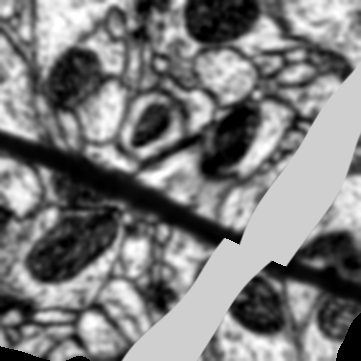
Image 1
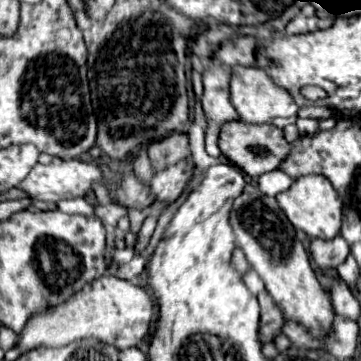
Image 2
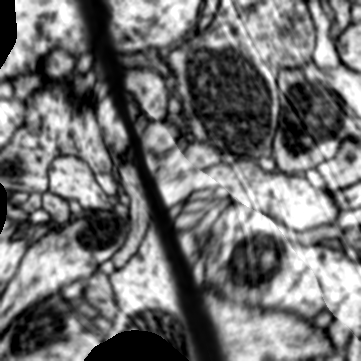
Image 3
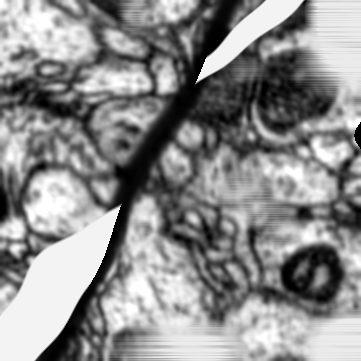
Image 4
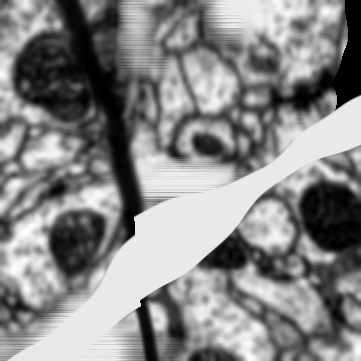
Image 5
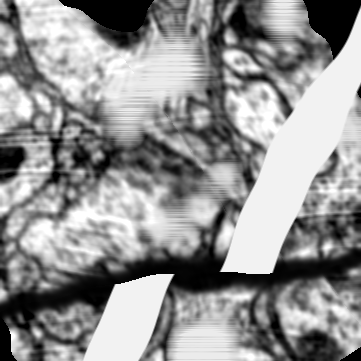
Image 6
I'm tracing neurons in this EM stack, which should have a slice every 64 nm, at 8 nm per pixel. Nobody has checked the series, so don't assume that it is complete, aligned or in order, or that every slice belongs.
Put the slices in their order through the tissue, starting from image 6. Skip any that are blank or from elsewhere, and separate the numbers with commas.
6, 3, 4, 2, 5, 1

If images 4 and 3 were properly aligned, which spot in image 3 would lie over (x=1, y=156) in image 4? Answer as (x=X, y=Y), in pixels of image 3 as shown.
(x=34, y=147)

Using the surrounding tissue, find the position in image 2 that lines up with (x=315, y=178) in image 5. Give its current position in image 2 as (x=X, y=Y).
(x=360, y=155)

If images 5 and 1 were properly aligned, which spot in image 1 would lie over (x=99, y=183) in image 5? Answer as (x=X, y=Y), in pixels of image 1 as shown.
(x=170, y=253)

